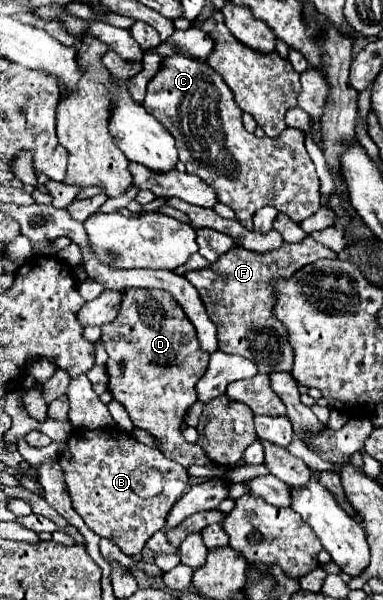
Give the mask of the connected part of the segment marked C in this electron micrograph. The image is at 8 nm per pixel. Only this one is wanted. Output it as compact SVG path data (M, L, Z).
M178 54L168 56L164 60L164 68L148 82L148 94L142 106L146 106L146 110L152 112L154 118L158 118L158 122L162 122L162 126L166 126L166 130L174 136L180 162L186 164L186 170L212 186L218 200L236 212L236 220L242 222L252 218L262 206L276 206L294 222L302 222L320 208L320 184L314 164L306 152L302 132L286 128L280 138L256 138L246 132L242 124L242 110L234 102L230 88L208 64Z

